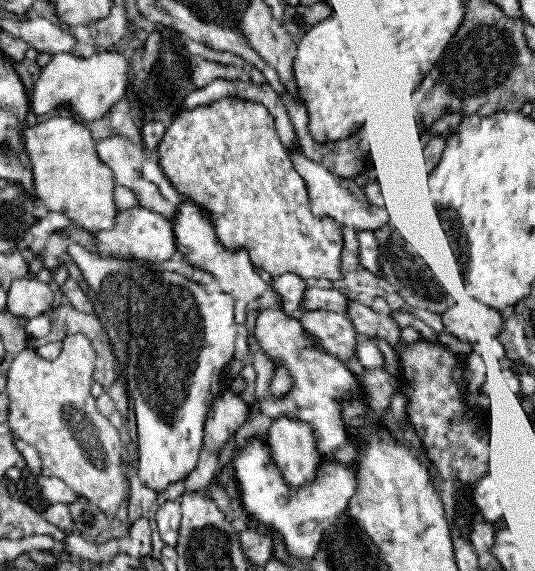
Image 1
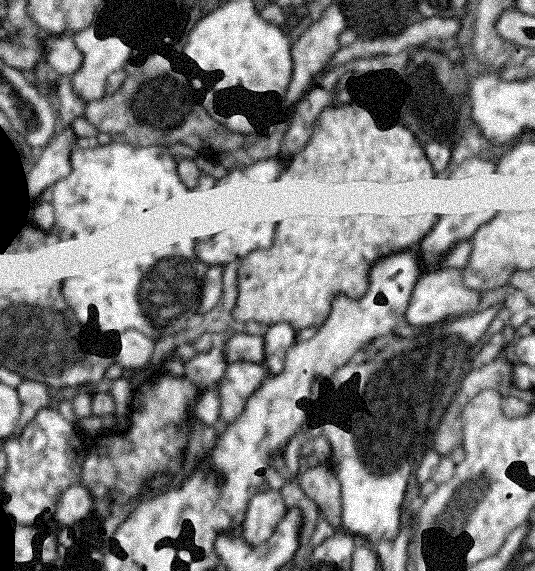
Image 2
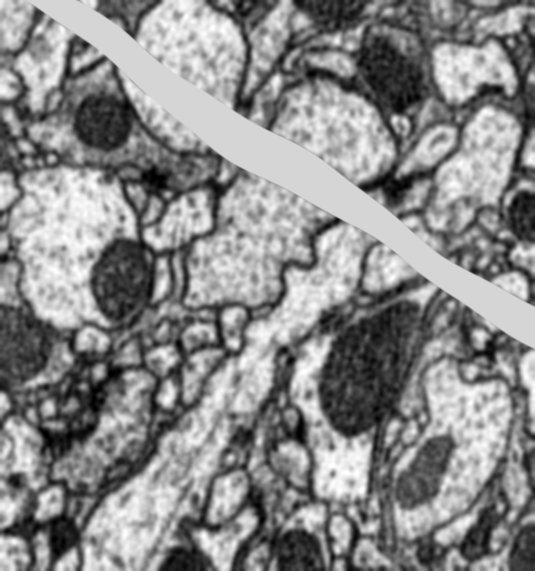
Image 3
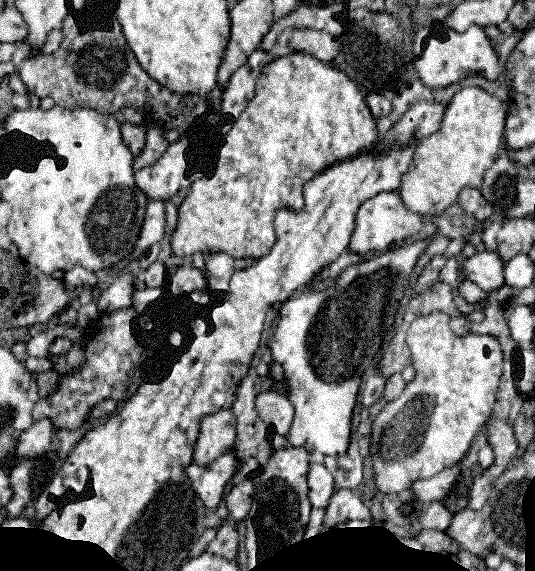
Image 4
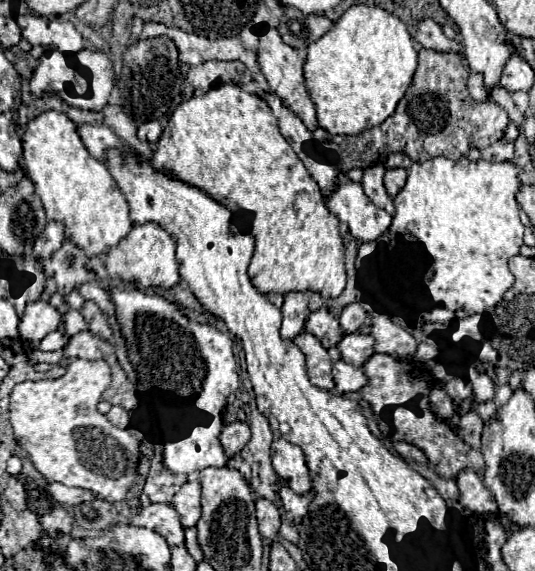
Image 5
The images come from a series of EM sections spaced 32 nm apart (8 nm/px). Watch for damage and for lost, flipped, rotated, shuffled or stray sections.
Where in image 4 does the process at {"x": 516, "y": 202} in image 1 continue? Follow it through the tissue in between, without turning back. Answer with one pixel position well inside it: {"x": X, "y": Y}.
{"x": 68, "y": 177}

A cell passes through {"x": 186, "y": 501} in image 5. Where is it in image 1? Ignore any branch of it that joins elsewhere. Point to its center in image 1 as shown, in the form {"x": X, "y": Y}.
{"x": 168, "y": 521}

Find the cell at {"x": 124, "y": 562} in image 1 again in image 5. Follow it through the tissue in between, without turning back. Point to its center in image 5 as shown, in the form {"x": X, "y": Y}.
{"x": 131, "y": 568}

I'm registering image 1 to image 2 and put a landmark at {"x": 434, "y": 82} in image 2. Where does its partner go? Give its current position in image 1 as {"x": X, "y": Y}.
{"x": 159, "y": 64}

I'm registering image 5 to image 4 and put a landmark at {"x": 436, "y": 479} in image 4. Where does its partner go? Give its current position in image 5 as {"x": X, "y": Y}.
{"x": 61, "y": 487}

